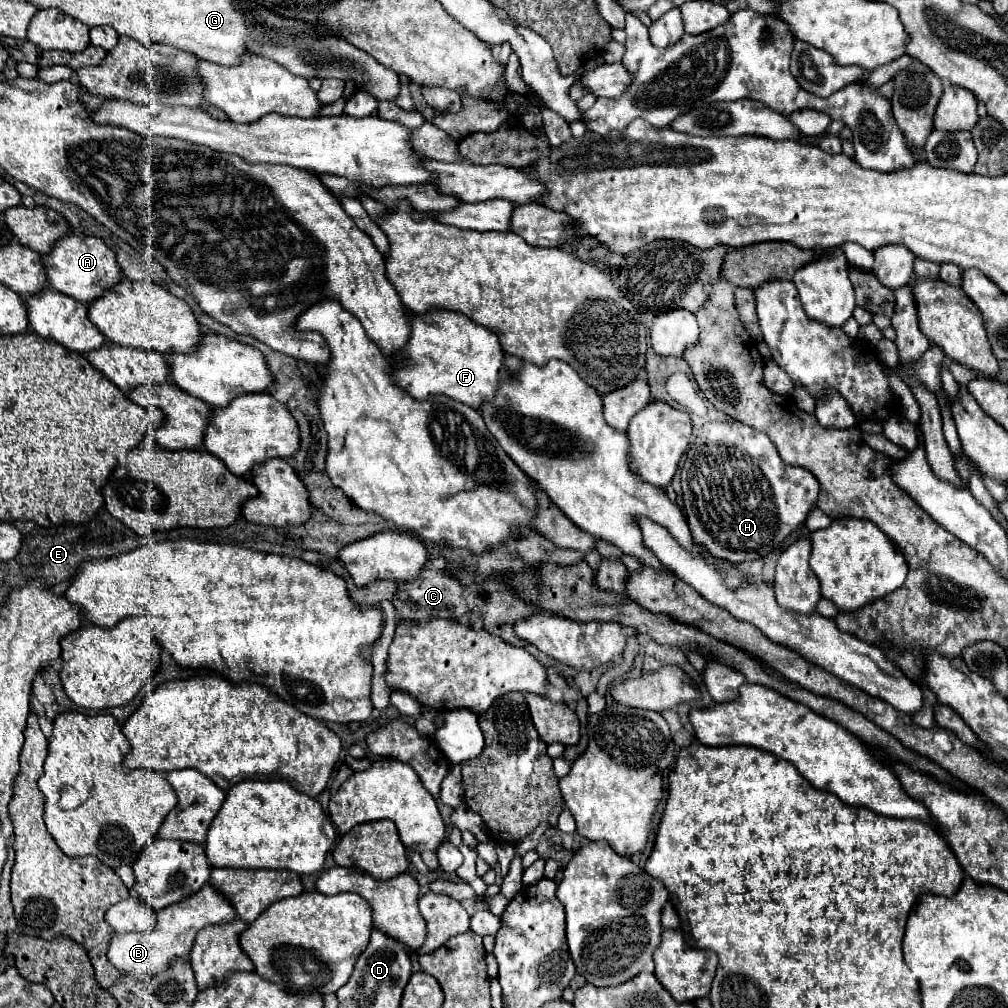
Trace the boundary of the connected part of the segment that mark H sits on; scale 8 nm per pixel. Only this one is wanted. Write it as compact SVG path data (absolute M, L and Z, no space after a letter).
M733 419L727 423L705 423L699 429L683 457L681 487L687 521L695 541L705 545L711 555L729 563L759 559L777 549L791 533L805 525L805 519L819 495L819 481L809 471L785 463L769 437Z

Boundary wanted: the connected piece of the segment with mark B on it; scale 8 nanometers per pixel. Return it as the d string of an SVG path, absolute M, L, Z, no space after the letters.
M205 885L197 895L157 911L157 923L153 929L143 931L143 933L113 935L109 951L107 951L107 959L123 975L133 977L137 983L145 983L149 977L169 971L171 961L175 957L189 957L199 929L221 925L221 923L231 923L233 919L235 919L235 911L231 903L225 901L225 897L219 891L215 891L211 885Z

